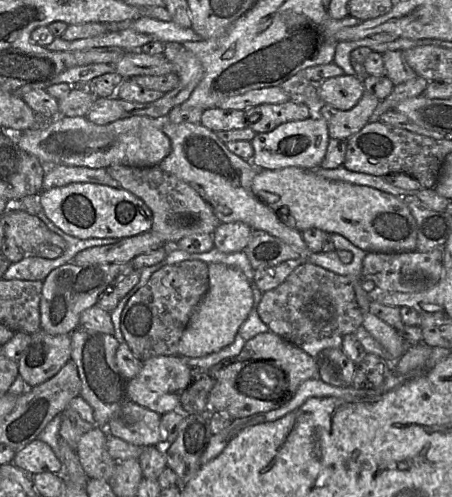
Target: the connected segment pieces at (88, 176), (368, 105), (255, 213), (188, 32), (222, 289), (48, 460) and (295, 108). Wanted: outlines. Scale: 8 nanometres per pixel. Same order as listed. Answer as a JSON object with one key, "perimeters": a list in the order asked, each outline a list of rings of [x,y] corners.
{"perimeters":[[[[57,165],[47,167],[43,177],[43,190],[62,187],[71,183],[95,183],[122,188],[105,168],[88,168],[83,166]]],[[[366,90],[359,102],[350,110],[338,110],[320,102],[319,114],[326,121],[330,138],[347,140],[369,121],[379,99]]],[[[153,119],[152,122],[171,142],[171,152],[158,167],[194,188],[212,206],[221,223],[239,221],[252,229],[265,231],[291,246],[300,255],[300,261],[312,253],[301,232],[282,222],[277,214],[253,193],[252,182],[258,169],[251,162],[232,153],[215,132],[201,124],[175,124],[169,119]]],[[[141,16],[131,24],[138,33],[150,35],[152,40],[159,40],[162,43],[187,41],[199,41],[202,38],[190,28],[183,28],[171,21],[162,21],[149,16]]],[[[220,263],[208,264],[209,288],[192,312],[178,345],[177,356],[202,357],[230,345],[253,304],[252,289],[241,270]]],[[[33,440],[15,452],[12,463],[32,474],[51,472],[62,474],[63,464],[53,449],[44,441]]],[[[293,100],[280,104],[261,104],[244,110],[248,128],[256,133],[268,133],[279,125],[305,120],[311,117],[311,110],[305,103]]]]}

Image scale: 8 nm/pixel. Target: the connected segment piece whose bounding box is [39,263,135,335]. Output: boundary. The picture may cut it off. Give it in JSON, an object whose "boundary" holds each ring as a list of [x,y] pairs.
{"boundary":[[[66,263],[55,268],[42,281],[40,329],[51,335],[70,334],[79,326],[82,312],[97,304],[100,293],[108,286],[116,286],[134,270],[130,263]]]}

